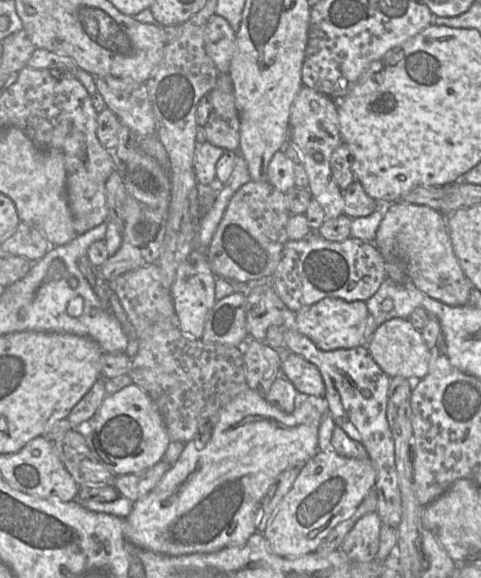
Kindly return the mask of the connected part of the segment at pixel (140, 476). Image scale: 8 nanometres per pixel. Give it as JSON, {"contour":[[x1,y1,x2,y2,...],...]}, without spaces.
{"contour":[[161,460,141,473,116,476,113,485,119,495,136,502,156,487,171,466]]}

